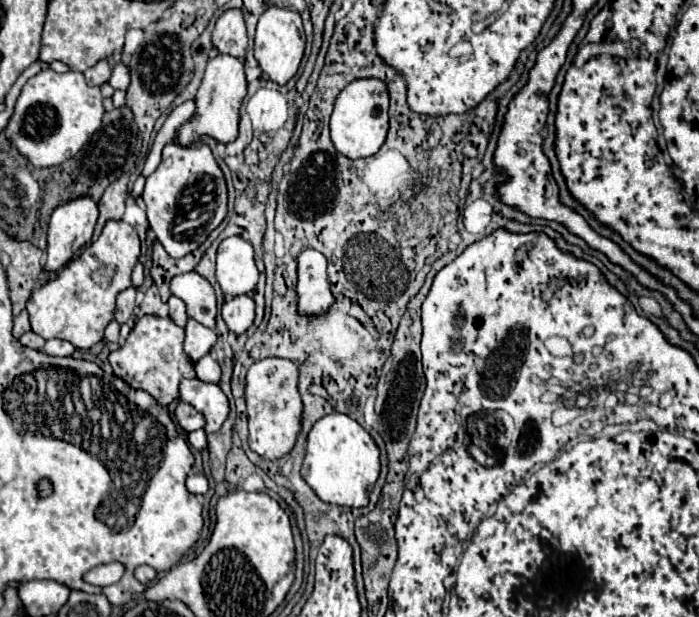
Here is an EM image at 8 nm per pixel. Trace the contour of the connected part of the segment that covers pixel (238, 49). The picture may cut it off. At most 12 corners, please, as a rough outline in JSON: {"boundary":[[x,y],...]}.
{"boundary":[[240,9],[218,17],[218,53],[246,59],[248,37]]}

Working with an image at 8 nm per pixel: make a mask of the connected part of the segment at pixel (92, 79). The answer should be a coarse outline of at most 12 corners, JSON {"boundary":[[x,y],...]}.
{"boundary":[[106,59],[86,69],[88,85],[102,85],[110,79],[110,69]]}

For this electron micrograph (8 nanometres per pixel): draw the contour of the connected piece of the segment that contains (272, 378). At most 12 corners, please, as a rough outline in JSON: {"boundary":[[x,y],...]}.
{"boundary":[[256,361],[246,375],[250,449],[294,449],[303,403],[298,365]]}

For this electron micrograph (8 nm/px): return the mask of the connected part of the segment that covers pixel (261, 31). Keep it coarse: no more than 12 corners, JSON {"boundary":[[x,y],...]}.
{"boundary":[[298,13],[260,15],[254,57],[278,85],[298,71],[306,35]]}

